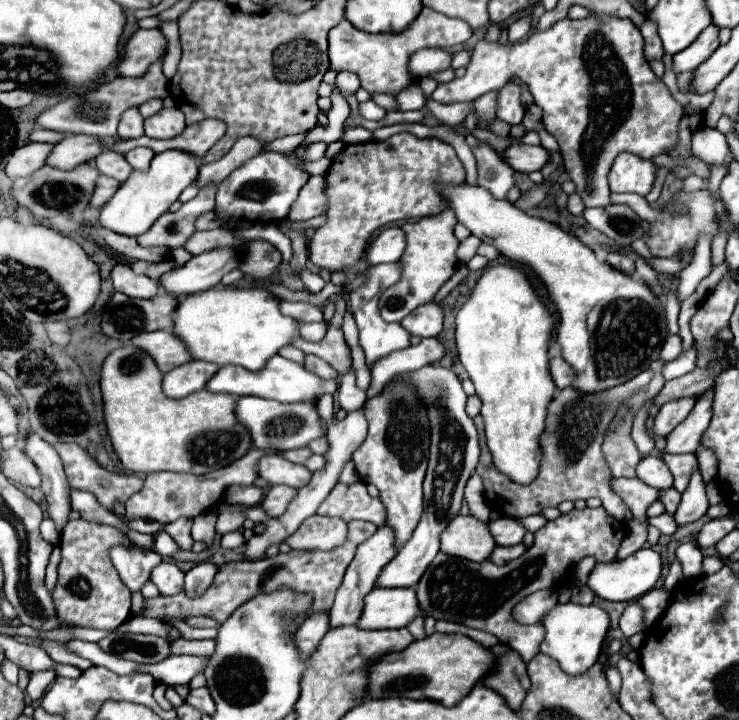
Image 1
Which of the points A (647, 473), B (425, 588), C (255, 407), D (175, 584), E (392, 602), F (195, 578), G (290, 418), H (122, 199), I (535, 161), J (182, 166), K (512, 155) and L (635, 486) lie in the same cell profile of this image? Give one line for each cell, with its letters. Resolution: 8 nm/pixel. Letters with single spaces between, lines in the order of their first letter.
A
B
C G
D
E
F
H J
I K
L

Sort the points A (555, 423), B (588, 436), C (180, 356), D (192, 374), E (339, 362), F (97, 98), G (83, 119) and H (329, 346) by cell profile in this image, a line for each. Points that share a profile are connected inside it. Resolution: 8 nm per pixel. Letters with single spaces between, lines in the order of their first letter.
A B
C
D
E H
F G

